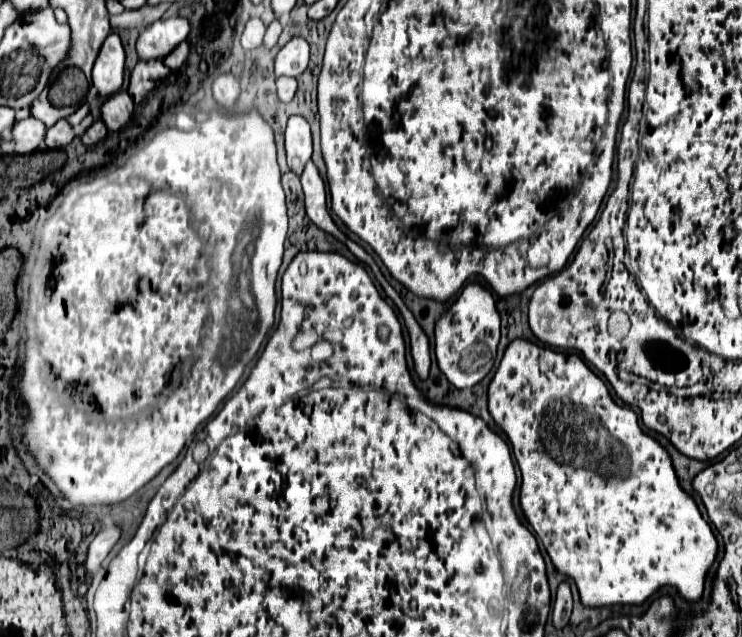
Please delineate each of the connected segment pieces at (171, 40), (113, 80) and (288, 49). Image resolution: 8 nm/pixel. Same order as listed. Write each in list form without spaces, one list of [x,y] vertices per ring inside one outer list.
[[[185,17],[159,19],[149,25],[137,39],[137,55],[145,59],[165,59],[181,41],[191,33],[191,25]]]
[[[111,33],[95,61],[93,67],[93,85],[97,87],[101,97],[115,95],[123,87],[123,67],[125,67],[125,51],[117,33]]]
[[[301,37],[291,39],[275,57],[275,75],[289,75],[289,77],[299,77],[307,65],[309,65],[309,43]]]

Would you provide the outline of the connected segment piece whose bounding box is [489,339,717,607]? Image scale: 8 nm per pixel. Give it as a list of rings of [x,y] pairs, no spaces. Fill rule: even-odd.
[[[515,339],[507,349],[505,355],[495,371],[495,377],[489,385],[489,411],[497,425],[507,433],[511,445],[513,445],[513,455],[517,459],[517,465],[521,469],[521,507],[523,513],[533,527],[535,535],[541,539],[545,551],[549,553],[553,565],[557,571],[563,575],[575,579],[581,603],[591,605],[591,607],[603,607],[603,605],[625,605],[625,603],[643,603],[649,595],[653,595],[661,585],[673,585],[677,591],[687,599],[687,601],[697,601],[703,593],[703,581],[705,575],[715,561],[717,555],[717,539],[709,527],[709,523],[701,517],[697,503],[679,487],[677,475],[673,471],[671,459],[667,451],[653,439],[649,437],[637,423],[637,415],[629,407],[619,407],[611,395],[607,385],[585,365],[585,361],[579,355],[573,353],[559,353],[551,349],[537,347],[525,339]]]

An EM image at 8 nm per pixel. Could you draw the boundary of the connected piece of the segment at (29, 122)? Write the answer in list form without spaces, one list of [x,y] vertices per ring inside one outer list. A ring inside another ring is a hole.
[[[23,119],[23,121],[17,121],[15,127],[13,127],[13,139],[17,143],[15,147],[15,153],[33,153],[41,147],[41,143],[45,143],[45,131],[47,127],[39,121],[39,119]]]

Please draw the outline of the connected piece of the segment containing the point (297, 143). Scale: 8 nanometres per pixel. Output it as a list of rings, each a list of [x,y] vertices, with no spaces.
[[[293,115],[289,117],[287,129],[285,129],[285,149],[287,149],[287,165],[295,175],[301,175],[305,169],[305,163],[311,159],[313,143],[311,143],[311,129],[309,123]]]

